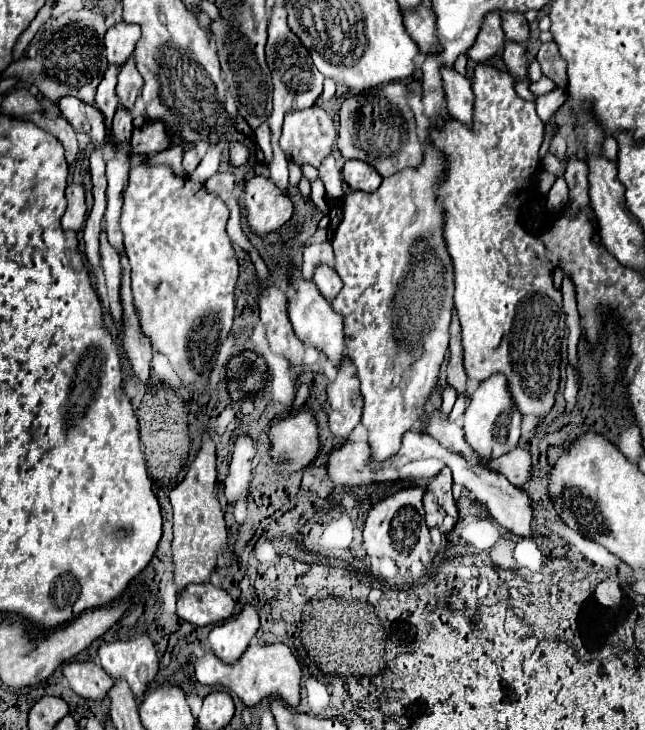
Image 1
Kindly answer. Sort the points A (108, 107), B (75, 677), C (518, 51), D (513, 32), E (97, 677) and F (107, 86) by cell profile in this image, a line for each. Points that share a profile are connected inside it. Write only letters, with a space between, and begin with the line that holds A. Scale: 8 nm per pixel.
A F
B E
C
D

